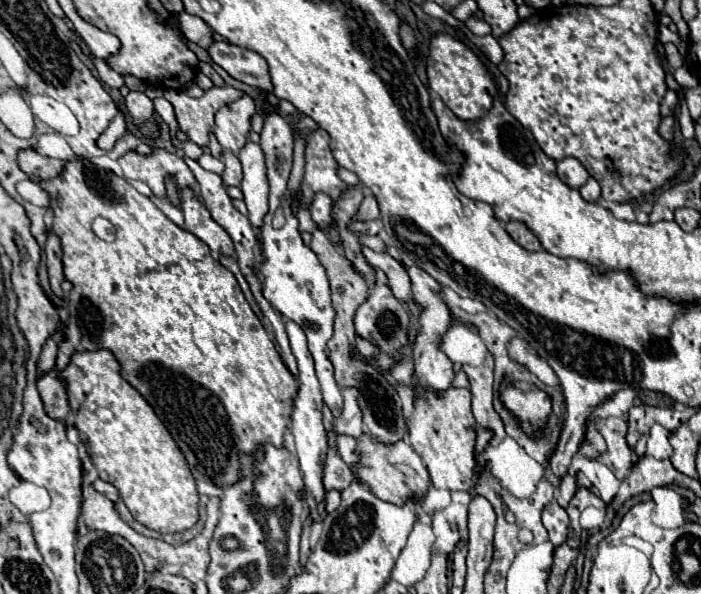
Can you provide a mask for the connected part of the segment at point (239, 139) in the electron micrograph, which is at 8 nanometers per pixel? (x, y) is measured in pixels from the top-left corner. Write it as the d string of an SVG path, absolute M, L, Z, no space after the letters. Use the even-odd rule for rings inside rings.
M242 96L240 100L236 100L216 112L214 136L224 150L230 150L234 154L240 152L240 148L248 140L250 118L254 112L256 112L256 108L254 108L254 102L250 96Z

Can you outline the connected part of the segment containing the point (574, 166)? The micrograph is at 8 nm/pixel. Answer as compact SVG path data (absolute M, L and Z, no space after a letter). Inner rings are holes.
M564 158L564 160L560 160L558 164L556 164L556 174L560 176L560 180L564 182L564 184L568 184L570 188L580 188L580 186L584 186L586 184L586 180L590 178L588 176L588 172L586 172L586 168L578 162L578 160L574 160L574 158Z

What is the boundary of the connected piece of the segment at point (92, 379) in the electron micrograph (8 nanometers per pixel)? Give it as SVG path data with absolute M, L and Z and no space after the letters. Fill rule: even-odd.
M74 352L70 364L60 372L60 378L66 380L68 404L76 408L74 428L78 430L98 476L118 488L132 516L140 524L162 534L182 532L194 526L198 520L198 490L194 476L150 404L120 376L120 366L112 352ZM98 406L106 406L112 412L112 418L100 420L96 414Z

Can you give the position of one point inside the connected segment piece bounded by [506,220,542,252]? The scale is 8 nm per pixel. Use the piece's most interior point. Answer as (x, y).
(519, 231)

